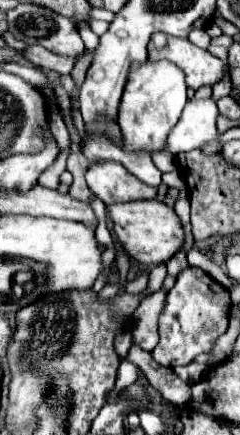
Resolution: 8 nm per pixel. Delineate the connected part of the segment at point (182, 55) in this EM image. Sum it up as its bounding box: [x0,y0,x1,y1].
[149,34,223,90]

